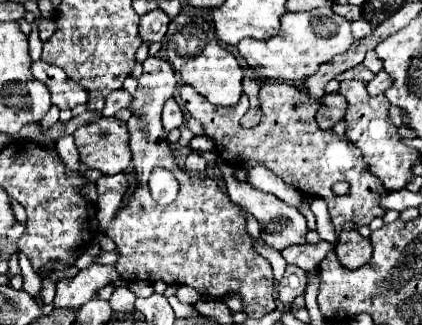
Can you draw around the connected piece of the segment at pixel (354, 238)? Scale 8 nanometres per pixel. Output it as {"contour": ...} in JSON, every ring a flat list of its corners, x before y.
{"contour":[[356,229,342,231,338,235,338,243,334,247,336,257,342,267,346,269,358,269,372,257,372,245,370,239,362,237]]}

